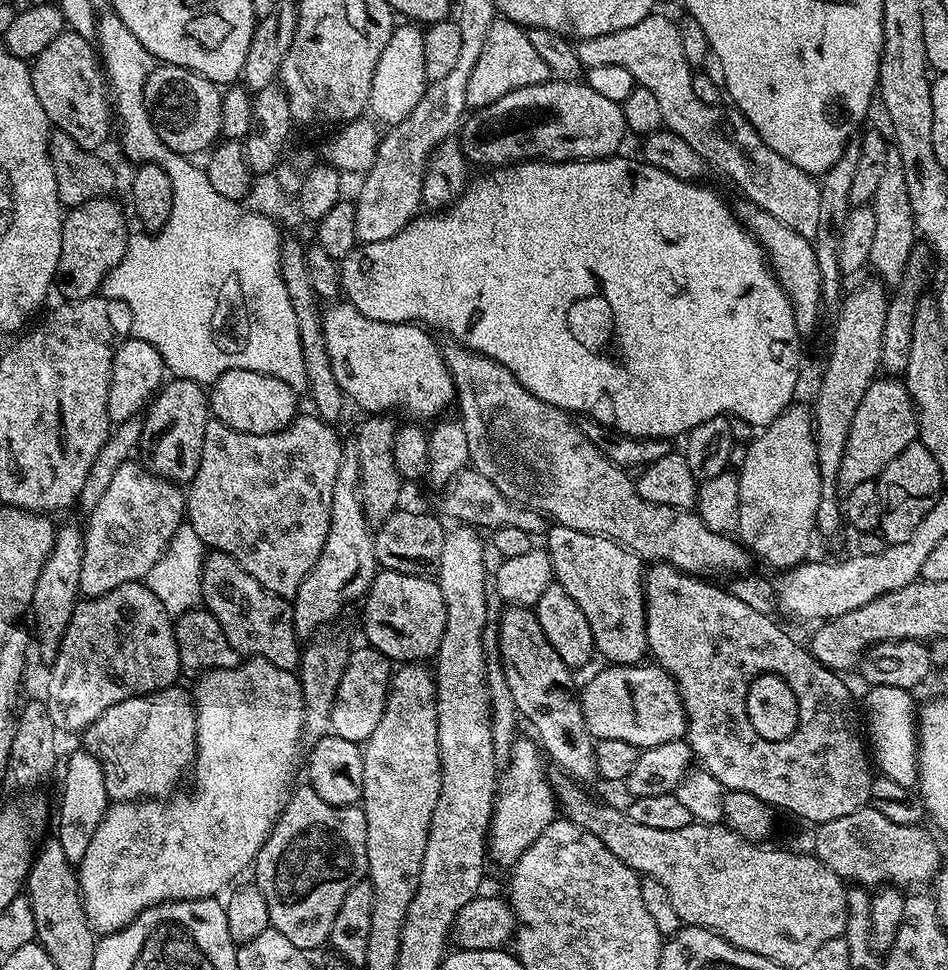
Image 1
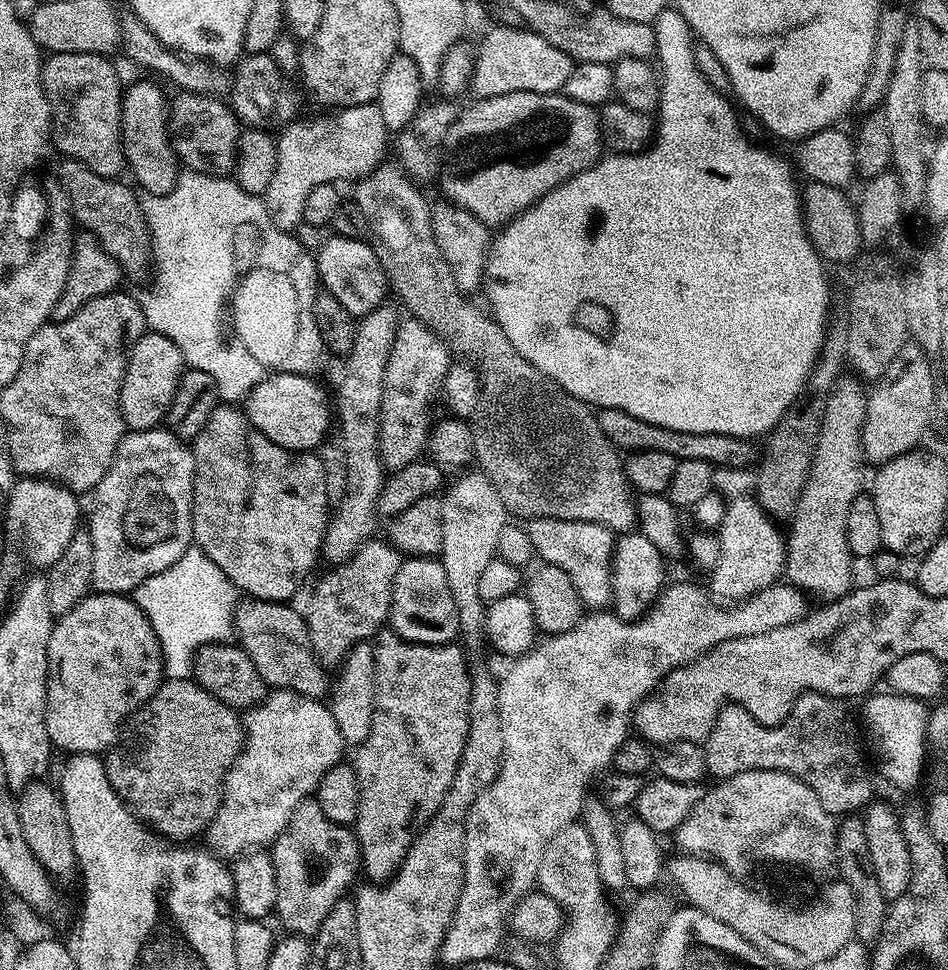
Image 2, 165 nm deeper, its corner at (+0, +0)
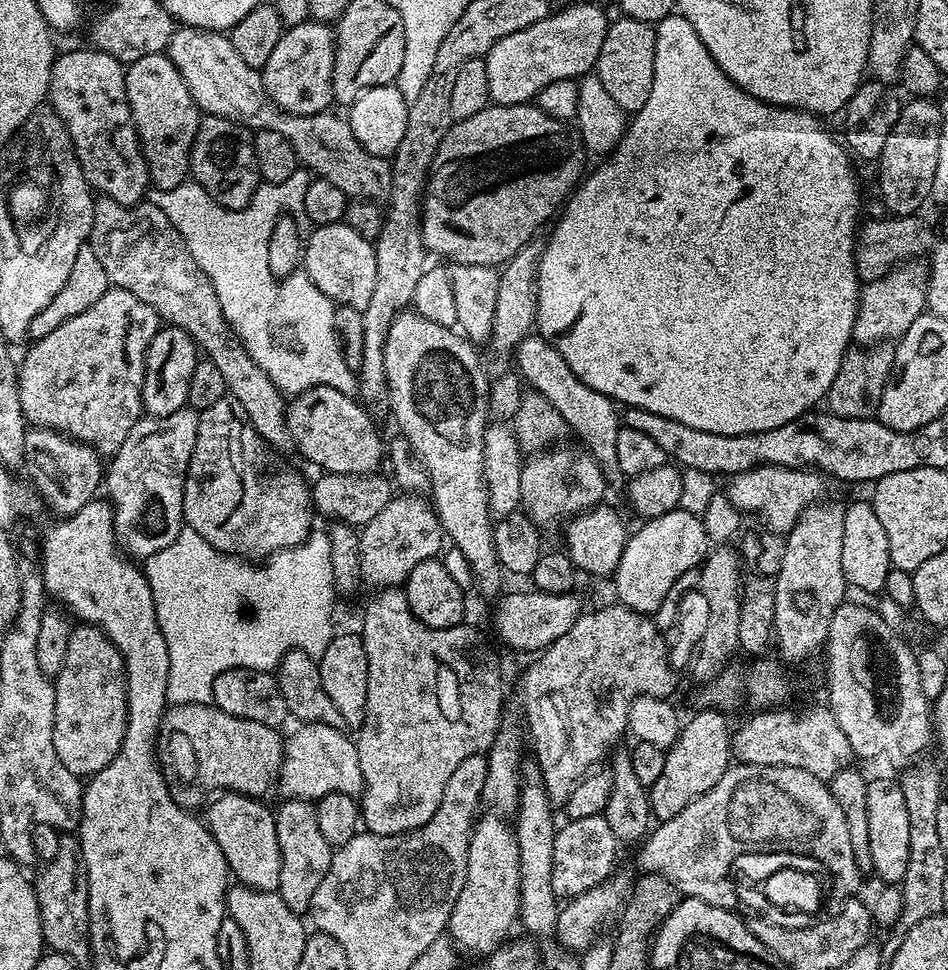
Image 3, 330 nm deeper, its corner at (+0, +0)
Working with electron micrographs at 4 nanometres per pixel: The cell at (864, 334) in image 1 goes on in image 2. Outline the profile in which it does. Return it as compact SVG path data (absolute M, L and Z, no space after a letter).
M841 375L834 390L830 390L830 398L826 398L826 414L822 414L822 430L818 434L814 462L810 466L810 474L806 478L806 486L802 490L802 498L796 507L796 514L790 521L792 529L787 529L786 532L787 579L809 597L821 596L819 599L824 602L845 596L854 587L852 581L854 557L846 542L846 518L850 514L850 506L854 503L854 498L858 498L866 488L864 423L867 405L868 392L865 385L855 375Z

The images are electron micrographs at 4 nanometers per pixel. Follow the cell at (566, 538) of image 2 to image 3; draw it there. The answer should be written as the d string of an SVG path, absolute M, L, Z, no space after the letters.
M549 446L542 452L529 455L520 470L520 502L523 511L541 530L547 529L547 524L558 523L560 519L563 521L578 516L605 499L604 475L589 452L582 446L556 447Z

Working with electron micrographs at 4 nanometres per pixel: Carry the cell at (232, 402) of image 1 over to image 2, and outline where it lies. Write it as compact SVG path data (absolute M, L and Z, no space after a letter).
M295 370L286 372L274 372L265 376L264 380L258 382L242 401L242 410L248 416L248 421L253 424L259 432L266 434L270 442L282 446L291 452L311 452L319 449L320 445L328 439L330 429L334 424L334 408L330 403L330 396L324 393L320 384L312 381L313 377L308 374L301 374Z

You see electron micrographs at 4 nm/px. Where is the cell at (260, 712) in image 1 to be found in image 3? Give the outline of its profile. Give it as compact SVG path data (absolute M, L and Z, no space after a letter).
M300 724L297 729L284 741L284 761L278 781L281 797L309 802L335 792L359 797L364 791L364 779L362 766L358 766L355 739L347 731L325 724Z

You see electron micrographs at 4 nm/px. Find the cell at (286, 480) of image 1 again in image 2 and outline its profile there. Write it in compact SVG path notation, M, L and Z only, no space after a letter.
M221 403L206 418L206 426L196 435L194 441L196 453L196 469L194 470L194 482L192 483L192 539L195 547L200 548L220 567L222 574L230 578L232 585L236 587L245 597L254 600L274 600L277 602L288 602L292 595L300 588L300 583L312 572L312 567L322 556L324 546L324 532L328 529L330 519L330 505L326 498L326 474L324 463L315 451L291 452L266 438L248 421L248 416L239 407L231 403Z

